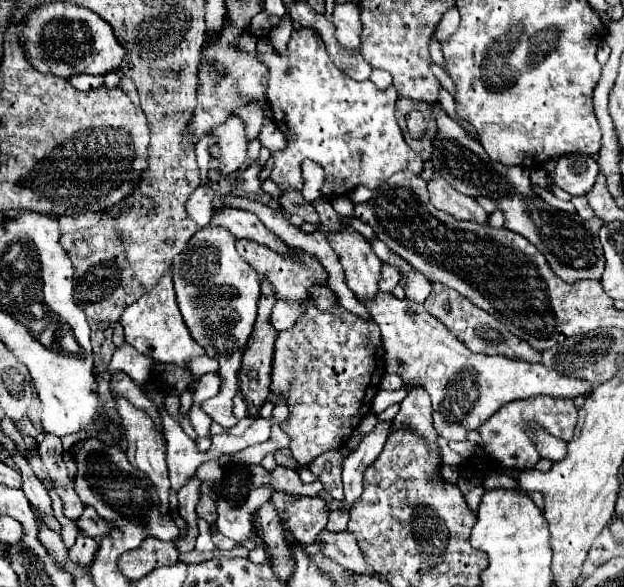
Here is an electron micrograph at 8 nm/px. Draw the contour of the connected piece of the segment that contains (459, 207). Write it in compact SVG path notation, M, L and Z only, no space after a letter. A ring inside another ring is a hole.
M434 171L434 177L428 181L428 193L430 193L430 201L436 209L446 211L448 215L452 215L454 219L460 221L474 221L480 225L488 225L488 217L490 213L486 213L476 197L468 197L462 195L458 191L454 191L438 171Z

